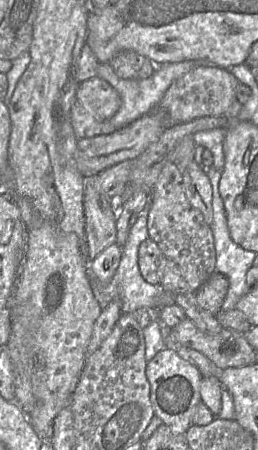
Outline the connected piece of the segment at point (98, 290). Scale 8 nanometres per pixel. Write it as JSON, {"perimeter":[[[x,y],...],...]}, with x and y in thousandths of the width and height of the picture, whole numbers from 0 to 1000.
{"perimeter":[[[570,467],[535,480],[508,504],[488,540],[473,549],[473,567],[461,591],[434,620],[415,631],[391,631],[353,616],[353,640],[368,664],[399,689],[434,667],[469,669],[473,696],[512,696],[535,684],[562,682],[589,693],[612,696],[628,684],[678,673],[674,653],[643,649],[620,631],[581,631],[547,611],[535,591],[535,549],[570,531]]]}

